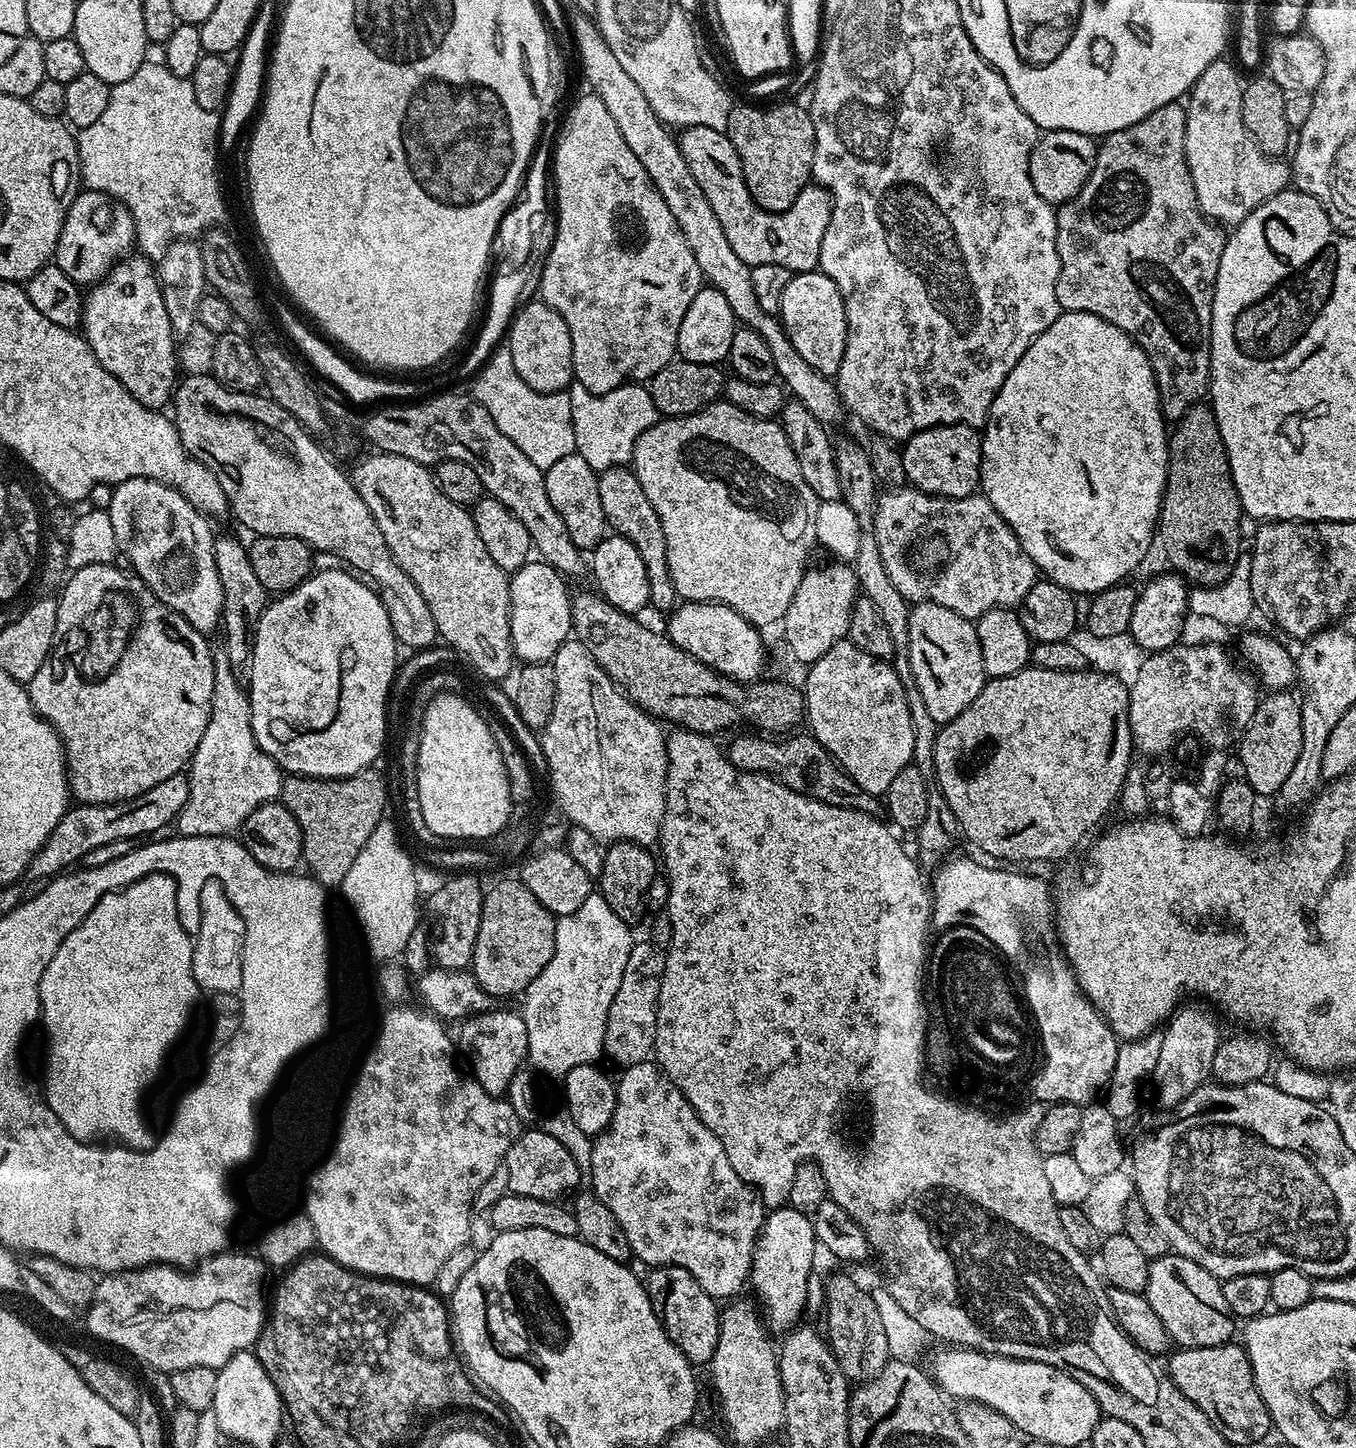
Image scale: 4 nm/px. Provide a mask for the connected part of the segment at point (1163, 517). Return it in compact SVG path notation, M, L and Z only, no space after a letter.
M1207 403L1195 404L1180 420L1175 421L1168 441L1168 473L1164 487L1164 501L1158 521L1158 544L1164 547L1173 569L1183 576L1189 585L1214 587L1231 576L1231 570L1242 553L1240 520L1242 509L1234 478L1230 474L1230 462L1222 434L1218 430L1216 415Z

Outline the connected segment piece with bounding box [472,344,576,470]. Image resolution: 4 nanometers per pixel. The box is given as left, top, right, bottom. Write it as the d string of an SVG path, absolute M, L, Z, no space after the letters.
M506 344L497 345L492 354L481 365L472 390L473 399L487 410L498 430L533 462L534 466L546 470L558 459L575 453L573 418L567 391L540 392L531 390L518 376L514 360Z

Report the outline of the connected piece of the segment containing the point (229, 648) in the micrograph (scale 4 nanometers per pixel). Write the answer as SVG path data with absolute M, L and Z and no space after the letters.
M217 535L213 539L214 566L218 572L218 582L222 582L222 598L224 599L224 614L222 617L222 633L224 632L224 644L222 651L230 662L230 666L240 670L247 665L250 659L250 616L264 611L264 605L268 603L270 596L265 592L262 582L254 575L254 566L250 566L248 549L245 541L240 541L236 536Z

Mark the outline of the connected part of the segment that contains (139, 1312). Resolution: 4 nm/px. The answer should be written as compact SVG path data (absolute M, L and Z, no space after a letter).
M216 1253L189 1270L171 1264L152 1264L107 1273L97 1281L84 1323L98 1339L132 1354L163 1374L193 1366L219 1370L234 1354L251 1349L259 1341L266 1323L264 1262L255 1255L230 1253Z

